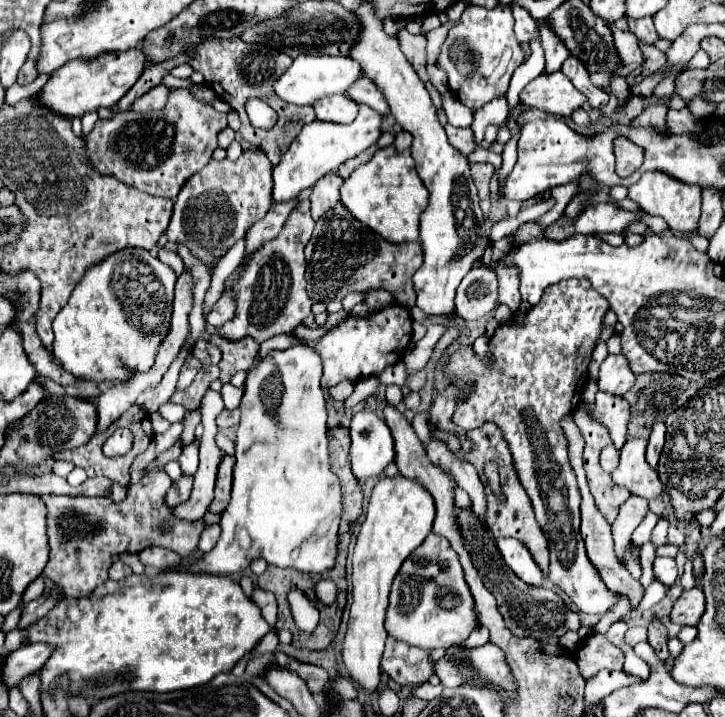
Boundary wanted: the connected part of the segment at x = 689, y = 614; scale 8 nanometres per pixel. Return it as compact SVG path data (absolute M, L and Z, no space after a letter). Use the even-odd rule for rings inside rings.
M694 586L692 590L680 594L680 598L674 602L670 618L680 626L696 626L702 614L704 614L704 592L700 586Z

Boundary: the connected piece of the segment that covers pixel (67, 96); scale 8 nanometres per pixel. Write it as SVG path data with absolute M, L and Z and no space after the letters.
M132 48L128 52L106 52L104 56L96 56L96 60L70 60L64 68L58 68L46 86L38 92L38 98L44 106L54 110L56 114L74 118L82 116L88 110L112 108L128 88L140 78L140 72L146 68L148 60L144 60L144 52L140 48Z

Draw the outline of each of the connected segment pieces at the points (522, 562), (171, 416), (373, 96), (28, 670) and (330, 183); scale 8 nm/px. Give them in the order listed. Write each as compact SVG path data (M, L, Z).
M500 538L496 540L498 550L502 552L504 562L514 570L514 574L524 580L526 584L532 586L542 586L546 576L544 572L540 572L540 566L532 560L528 548L524 548L524 544L520 544L514 538Z
M166 402L160 407L160 414L171 424L179 422L185 416L186 410L178 404Z
M360 78L352 84L352 88L348 90L348 96L352 100L356 100L358 104L366 104L370 108L374 108L376 112L380 112L382 116L388 114L388 102L384 100L384 94L380 92L380 88L376 88L376 84L372 84L368 78Z
M28 644L6 656L2 678L6 686L16 686L24 676L36 672L36 668L44 668L44 660L48 660L52 652L52 644Z
M328 172L328 176L322 176L312 190L310 202L312 202L312 218L320 220L322 216L328 214L328 208L332 208L332 204L336 204L338 200L338 182L336 182L336 172Z

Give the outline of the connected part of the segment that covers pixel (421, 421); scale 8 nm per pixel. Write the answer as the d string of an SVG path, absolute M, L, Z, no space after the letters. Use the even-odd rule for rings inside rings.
M426 412L416 414L414 420L412 420L412 426L414 426L414 430L416 430L416 436L422 440L424 448L426 448L428 442L430 442L430 426L428 426L428 422L426 422Z

